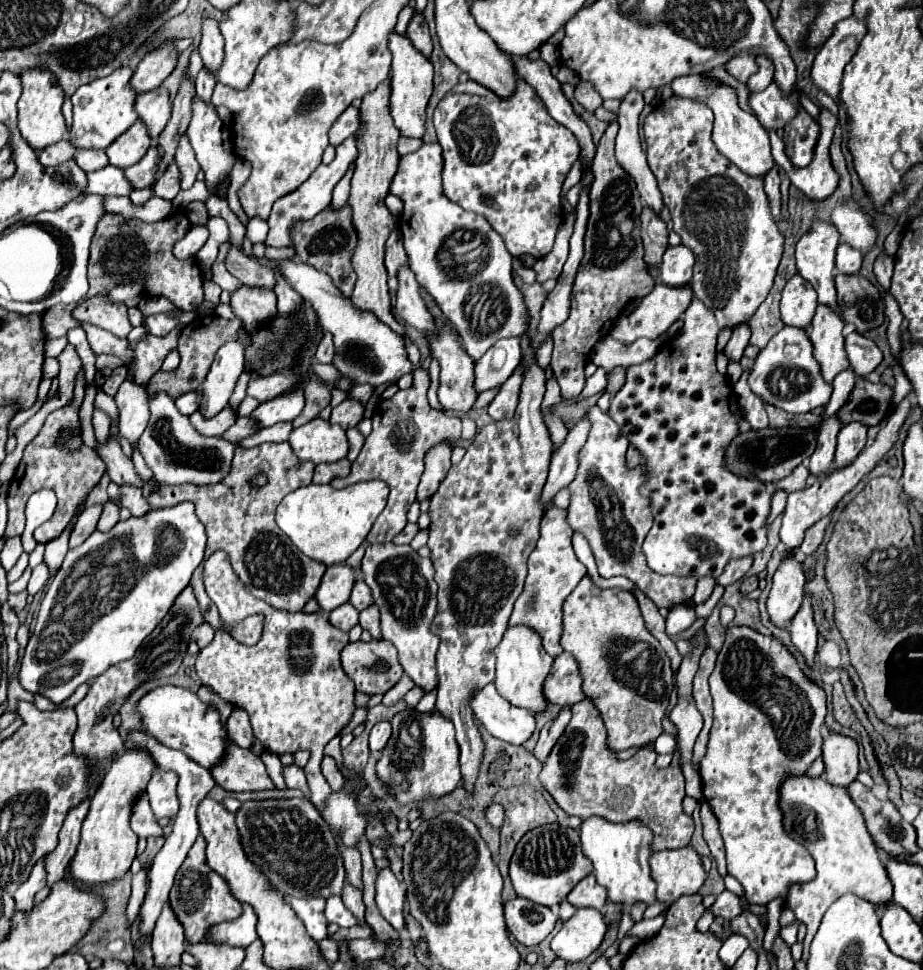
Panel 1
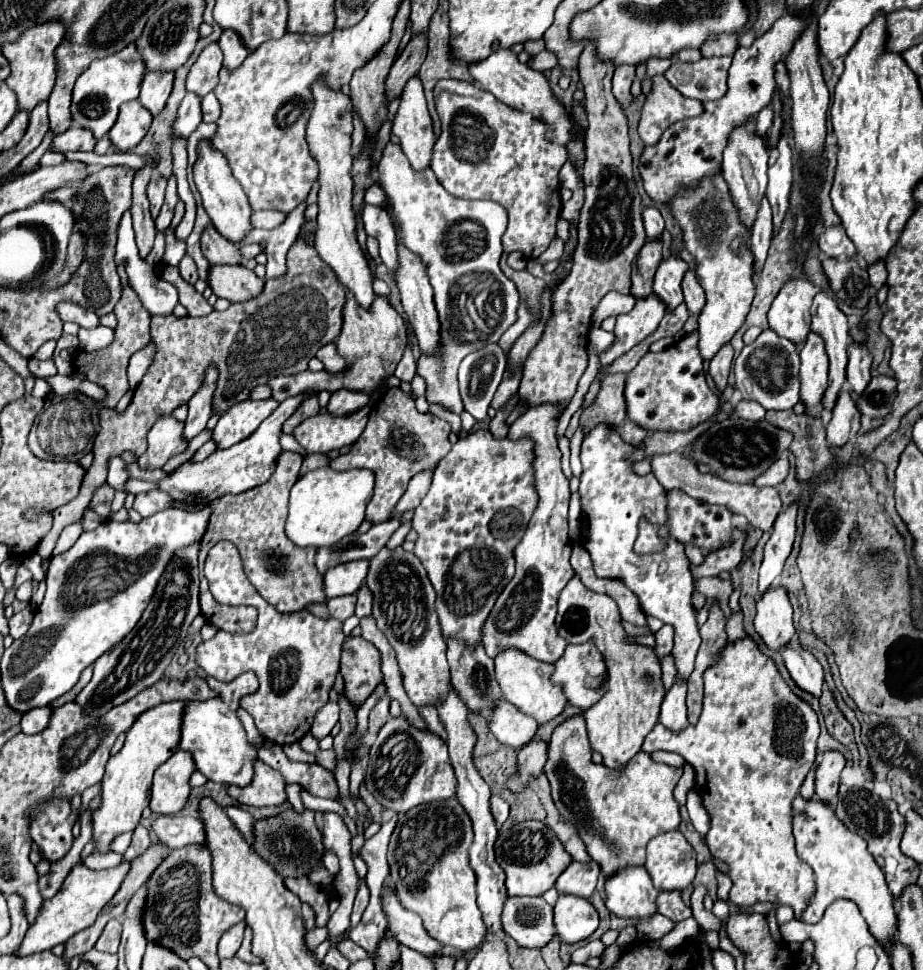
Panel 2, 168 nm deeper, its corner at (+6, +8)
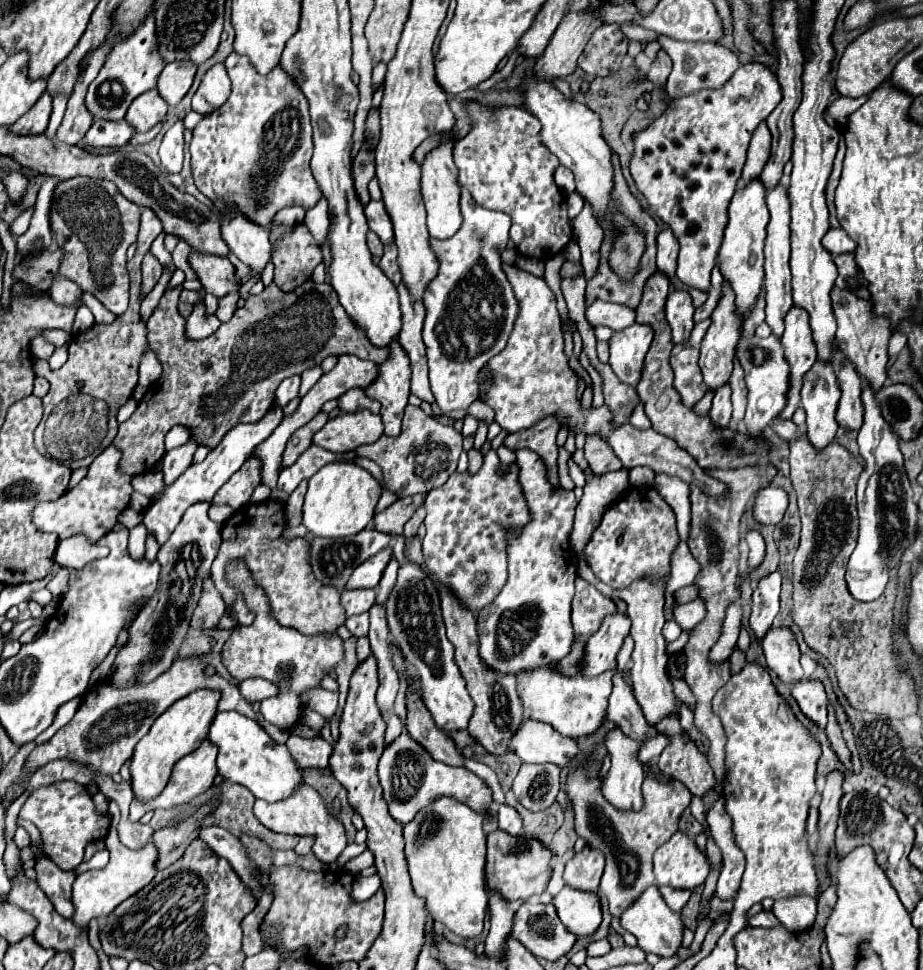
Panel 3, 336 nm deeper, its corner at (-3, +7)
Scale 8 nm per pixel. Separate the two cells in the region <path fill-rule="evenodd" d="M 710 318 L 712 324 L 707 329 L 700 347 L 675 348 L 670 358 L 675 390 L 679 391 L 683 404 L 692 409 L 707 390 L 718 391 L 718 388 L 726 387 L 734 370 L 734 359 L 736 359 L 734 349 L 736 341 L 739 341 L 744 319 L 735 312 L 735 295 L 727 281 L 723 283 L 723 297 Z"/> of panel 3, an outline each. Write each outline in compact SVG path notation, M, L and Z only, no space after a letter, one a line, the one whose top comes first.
M728 282L723 283L723 297L719 300L719 305L710 316L712 324L707 329L705 337L699 347L700 355L698 364L703 375L704 387L708 390L718 391L718 388L726 387L730 383L730 377L734 370L735 345L739 341L744 319L735 312L735 295Z
M679 347L675 348L670 358L675 390L679 391L683 404L692 409L708 390L704 387L703 375L698 364L699 355L699 348Z

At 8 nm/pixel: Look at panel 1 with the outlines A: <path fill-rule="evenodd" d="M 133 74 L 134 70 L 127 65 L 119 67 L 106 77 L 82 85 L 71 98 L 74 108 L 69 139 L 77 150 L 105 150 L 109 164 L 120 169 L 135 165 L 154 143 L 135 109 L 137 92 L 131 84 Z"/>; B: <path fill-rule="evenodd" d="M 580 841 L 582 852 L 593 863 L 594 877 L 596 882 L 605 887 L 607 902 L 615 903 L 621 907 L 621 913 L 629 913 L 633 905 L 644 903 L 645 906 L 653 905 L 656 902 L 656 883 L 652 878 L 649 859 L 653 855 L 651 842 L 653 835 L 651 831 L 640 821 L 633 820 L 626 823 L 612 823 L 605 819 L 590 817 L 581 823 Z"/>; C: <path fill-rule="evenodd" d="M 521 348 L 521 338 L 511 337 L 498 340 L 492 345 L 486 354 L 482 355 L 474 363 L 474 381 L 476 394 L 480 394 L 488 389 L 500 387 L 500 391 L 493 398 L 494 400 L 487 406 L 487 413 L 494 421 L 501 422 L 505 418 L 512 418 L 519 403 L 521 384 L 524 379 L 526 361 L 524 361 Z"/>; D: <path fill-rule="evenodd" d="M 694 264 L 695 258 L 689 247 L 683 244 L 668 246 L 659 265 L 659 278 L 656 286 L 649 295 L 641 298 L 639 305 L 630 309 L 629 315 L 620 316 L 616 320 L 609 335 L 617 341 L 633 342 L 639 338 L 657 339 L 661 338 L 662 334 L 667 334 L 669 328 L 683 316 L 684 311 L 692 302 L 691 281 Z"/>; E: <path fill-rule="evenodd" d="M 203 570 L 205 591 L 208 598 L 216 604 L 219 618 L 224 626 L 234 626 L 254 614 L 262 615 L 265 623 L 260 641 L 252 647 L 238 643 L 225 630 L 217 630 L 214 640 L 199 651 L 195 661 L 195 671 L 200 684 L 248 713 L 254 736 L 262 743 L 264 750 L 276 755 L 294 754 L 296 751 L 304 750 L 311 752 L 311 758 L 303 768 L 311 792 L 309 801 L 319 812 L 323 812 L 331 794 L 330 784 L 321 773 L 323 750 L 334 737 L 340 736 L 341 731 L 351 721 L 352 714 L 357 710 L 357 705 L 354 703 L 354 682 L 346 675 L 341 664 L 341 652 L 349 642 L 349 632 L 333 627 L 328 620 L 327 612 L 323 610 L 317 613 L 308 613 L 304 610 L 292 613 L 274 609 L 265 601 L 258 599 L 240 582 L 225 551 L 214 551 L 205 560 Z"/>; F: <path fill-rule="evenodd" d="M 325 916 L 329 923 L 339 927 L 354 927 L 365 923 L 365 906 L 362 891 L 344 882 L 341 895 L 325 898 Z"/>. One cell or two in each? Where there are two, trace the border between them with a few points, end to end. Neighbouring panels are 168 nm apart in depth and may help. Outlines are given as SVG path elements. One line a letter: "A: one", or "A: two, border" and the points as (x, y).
A: two, border (138, 119), (121, 134), (104, 149)
B: one
C: two, border (523, 361), (515, 367), (509, 377), (499, 386)
D: two, border (658, 281), (667, 286), (690, 286)
E: one
F: two, border (341, 895), (341, 901), (360, 924)

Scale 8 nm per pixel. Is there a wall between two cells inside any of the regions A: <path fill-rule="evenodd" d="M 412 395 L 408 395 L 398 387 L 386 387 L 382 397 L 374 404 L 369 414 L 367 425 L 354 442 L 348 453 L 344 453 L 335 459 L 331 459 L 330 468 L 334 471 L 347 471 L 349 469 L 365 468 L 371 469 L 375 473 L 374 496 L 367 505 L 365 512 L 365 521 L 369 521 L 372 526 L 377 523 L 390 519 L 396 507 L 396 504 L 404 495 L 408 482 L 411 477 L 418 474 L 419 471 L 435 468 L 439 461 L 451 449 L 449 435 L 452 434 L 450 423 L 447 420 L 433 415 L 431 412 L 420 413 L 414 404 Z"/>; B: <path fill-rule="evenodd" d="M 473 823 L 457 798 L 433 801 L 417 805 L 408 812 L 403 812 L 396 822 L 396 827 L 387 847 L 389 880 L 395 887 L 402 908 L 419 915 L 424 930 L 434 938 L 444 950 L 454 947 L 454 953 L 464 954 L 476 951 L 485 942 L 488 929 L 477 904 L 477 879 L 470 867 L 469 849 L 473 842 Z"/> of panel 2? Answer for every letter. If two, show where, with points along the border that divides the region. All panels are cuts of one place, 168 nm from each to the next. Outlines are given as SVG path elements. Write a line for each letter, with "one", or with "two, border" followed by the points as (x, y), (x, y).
A: one
B: one

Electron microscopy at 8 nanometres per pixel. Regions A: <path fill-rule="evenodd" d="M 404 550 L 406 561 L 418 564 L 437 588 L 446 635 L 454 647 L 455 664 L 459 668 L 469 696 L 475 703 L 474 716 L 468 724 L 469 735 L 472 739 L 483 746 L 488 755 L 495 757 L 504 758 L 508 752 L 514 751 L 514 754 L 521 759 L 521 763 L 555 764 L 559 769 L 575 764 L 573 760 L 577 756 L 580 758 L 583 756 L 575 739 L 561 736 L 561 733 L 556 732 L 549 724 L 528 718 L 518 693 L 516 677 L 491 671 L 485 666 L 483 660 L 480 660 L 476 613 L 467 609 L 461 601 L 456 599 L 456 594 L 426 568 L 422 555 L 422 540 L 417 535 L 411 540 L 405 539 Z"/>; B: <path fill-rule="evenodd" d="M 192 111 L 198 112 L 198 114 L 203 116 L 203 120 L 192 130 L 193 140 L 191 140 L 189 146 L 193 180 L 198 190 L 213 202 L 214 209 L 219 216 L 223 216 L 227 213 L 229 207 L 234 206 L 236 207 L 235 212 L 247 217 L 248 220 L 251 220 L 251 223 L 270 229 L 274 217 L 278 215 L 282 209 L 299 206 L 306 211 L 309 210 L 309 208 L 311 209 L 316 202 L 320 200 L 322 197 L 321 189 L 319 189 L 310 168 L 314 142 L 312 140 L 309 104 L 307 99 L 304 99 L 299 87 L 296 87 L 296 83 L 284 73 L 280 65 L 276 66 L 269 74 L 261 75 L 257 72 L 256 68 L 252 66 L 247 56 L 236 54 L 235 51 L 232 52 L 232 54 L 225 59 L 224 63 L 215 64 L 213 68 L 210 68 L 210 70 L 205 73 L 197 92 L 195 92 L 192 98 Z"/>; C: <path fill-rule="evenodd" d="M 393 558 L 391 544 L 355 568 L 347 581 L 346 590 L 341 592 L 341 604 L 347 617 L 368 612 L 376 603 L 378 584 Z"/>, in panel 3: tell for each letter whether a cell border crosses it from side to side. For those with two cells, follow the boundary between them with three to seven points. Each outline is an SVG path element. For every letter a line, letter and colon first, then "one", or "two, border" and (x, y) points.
A: two, border (525, 715), (518, 730), (510, 739), (512, 750)
B: two, border (224, 63), (227, 78), (230, 81), (229, 95), (218, 108), (203, 117)
C: two, border (346, 589), (358, 587), (376, 589)

